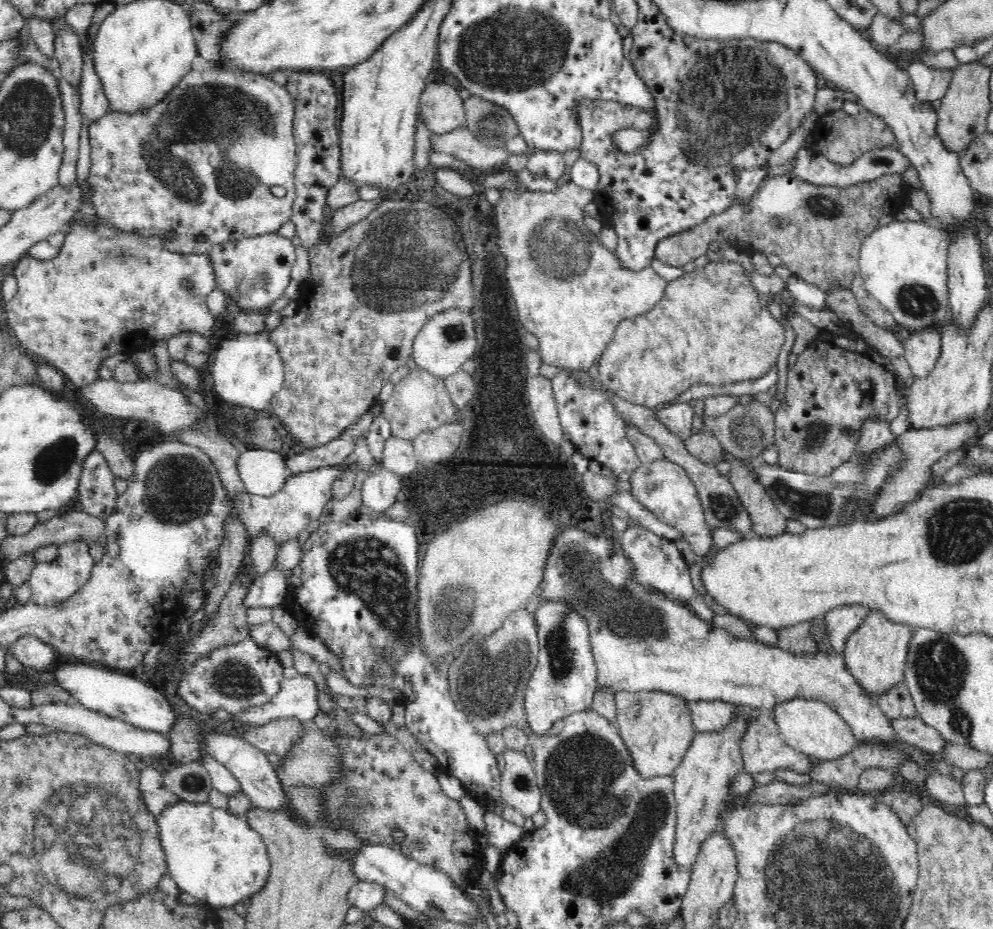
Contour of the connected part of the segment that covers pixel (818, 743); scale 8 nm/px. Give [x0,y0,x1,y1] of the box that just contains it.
[773,697,857,759]

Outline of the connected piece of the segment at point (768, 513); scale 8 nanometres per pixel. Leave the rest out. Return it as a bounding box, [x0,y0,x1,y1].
[729,465,786,538]

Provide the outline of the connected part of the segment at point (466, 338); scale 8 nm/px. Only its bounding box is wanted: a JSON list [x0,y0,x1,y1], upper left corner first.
[410,310,477,379]

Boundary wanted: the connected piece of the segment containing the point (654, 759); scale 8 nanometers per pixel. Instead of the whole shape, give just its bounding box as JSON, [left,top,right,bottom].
[613,689,696,776]

